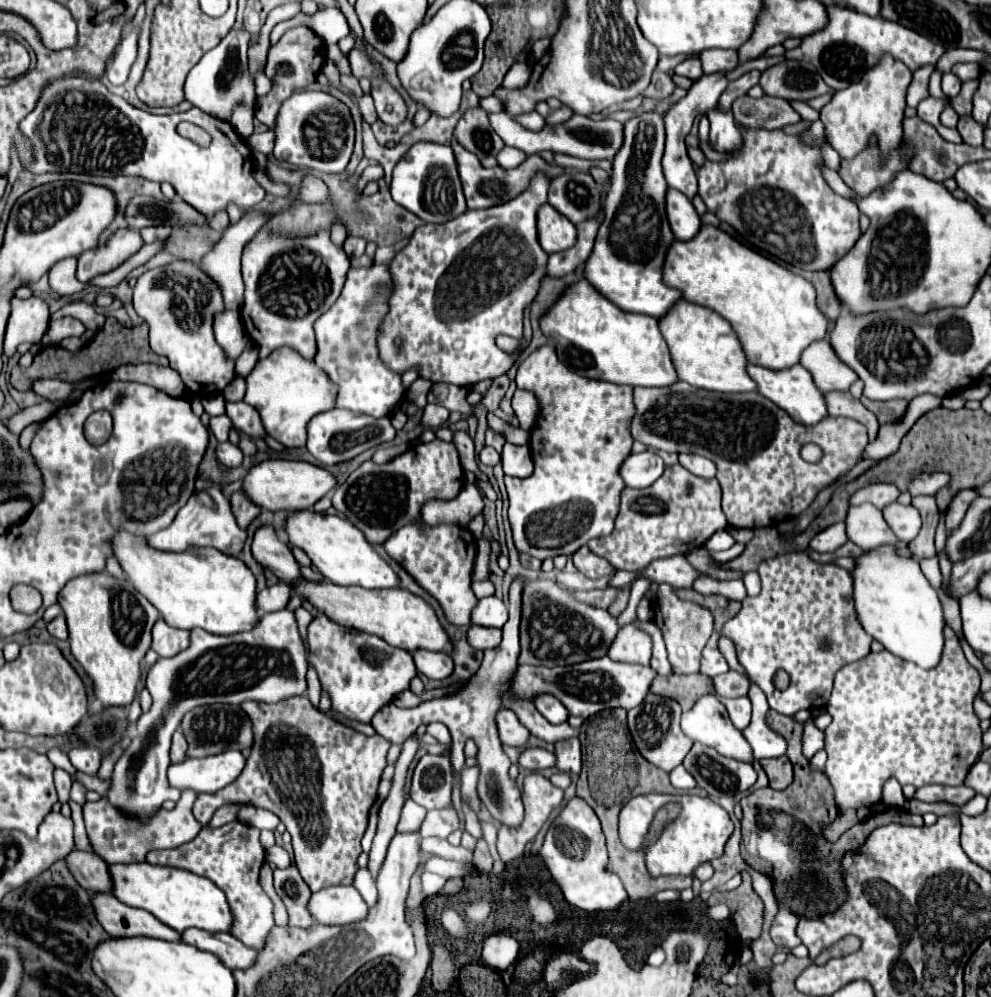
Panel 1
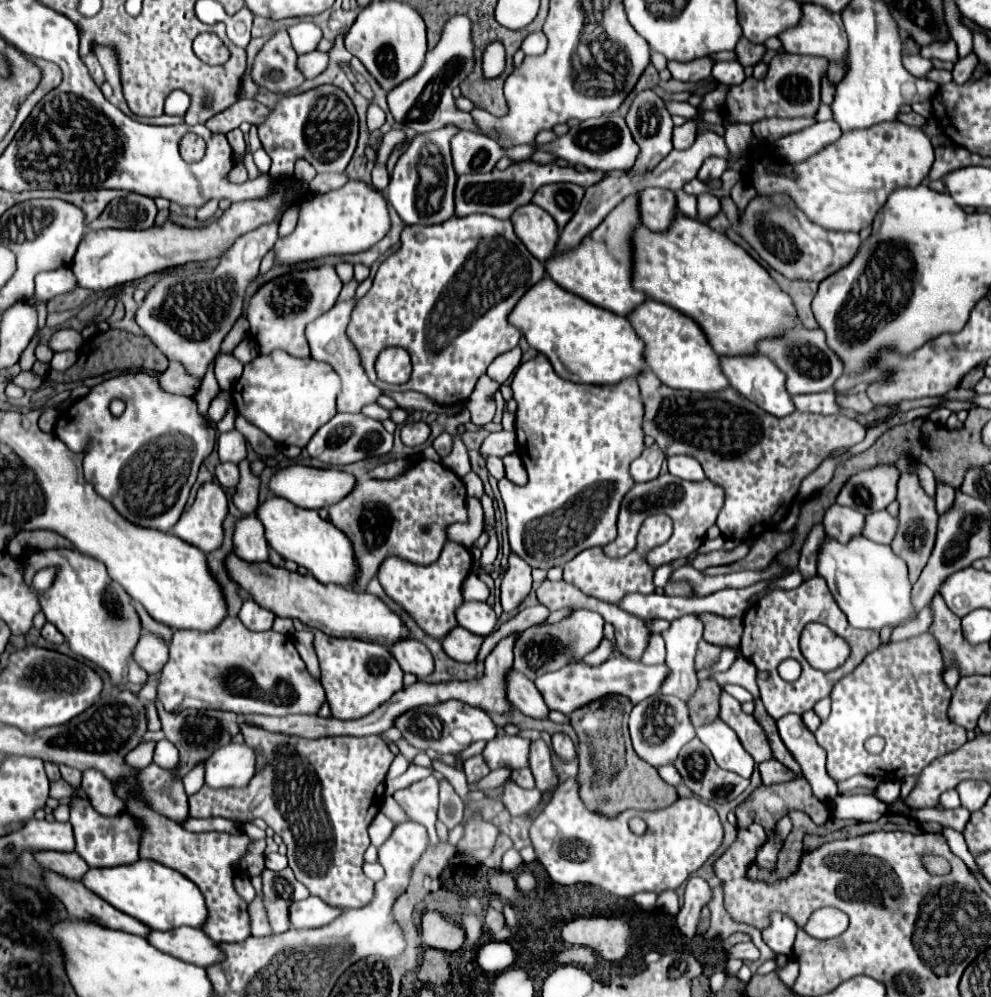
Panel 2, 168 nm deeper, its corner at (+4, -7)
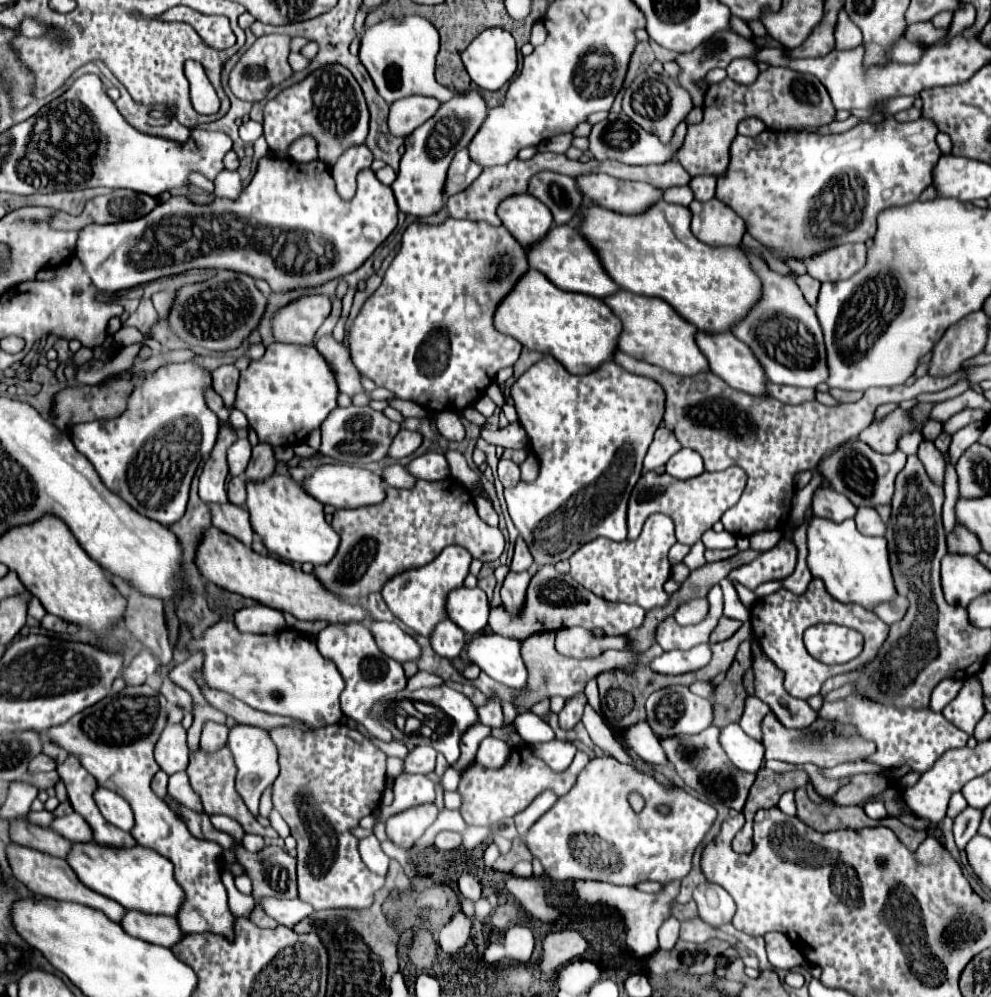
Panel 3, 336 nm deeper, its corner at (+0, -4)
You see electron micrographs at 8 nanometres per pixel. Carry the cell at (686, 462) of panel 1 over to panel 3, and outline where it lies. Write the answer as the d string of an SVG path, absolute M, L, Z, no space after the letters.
M681 449L677 451L665 465L665 473L675 477L675 479L691 479L697 477L705 471L703 467L703 459L699 457L699 453L691 451L691 449Z

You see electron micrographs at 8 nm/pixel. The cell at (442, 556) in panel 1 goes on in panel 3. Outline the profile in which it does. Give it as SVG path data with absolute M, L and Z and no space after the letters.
M451 545L451 547L445 547L437 559L433 559L431 563L427 563L425 567L419 567L419 569L411 569L411 571L405 571L401 575L397 575L395 579L391 579L381 595L383 595L383 601L387 603L389 611L401 621L405 623L409 629L413 629L417 635L423 635L423 637L429 637L431 635L431 629L435 629L435 625L443 619L447 619L447 613L445 613L445 599L447 599L447 593L451 589L457 589L457 587L463 587L463 581L469 573L469 565L471 565L471 553L467 553L467 549L463 547L457 547L457 545Z

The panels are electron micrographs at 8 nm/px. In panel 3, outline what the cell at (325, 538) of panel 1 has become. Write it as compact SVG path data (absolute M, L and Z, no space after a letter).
M273 473L263 481L245 481L247 509L251 515L251 527L263 539L263 545L281 559L323 565L331 561L339 547L339 535L323 517L323 503L311 497L301 483L287 475Z

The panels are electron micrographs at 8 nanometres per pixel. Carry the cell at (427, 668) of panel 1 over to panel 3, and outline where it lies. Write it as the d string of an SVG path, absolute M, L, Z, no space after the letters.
M371 621L371 635L375 637L377 647L393 657L399 663L405 661L415 661L421 653L419 645L415 643L415 639L407 633L403 633L399 629L399 625L395 623L387 623L387 621Z

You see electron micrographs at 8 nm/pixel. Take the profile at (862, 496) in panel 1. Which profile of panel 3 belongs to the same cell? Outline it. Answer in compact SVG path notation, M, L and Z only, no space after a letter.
M861 439L855 441L845 441L841 443L831 455L823 457L817 465L817 471L821 473L823 479L829 479L829 485L849 497L849 501L855 507L877 507L881 503L889 503L893 497L893 481L895 475L903 469L905 465L905 453L895 451L889 455L881 455L873 451L867 443Z

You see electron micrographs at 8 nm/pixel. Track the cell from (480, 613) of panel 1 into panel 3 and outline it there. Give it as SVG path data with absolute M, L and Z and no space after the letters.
M459 587L453 589L447 595L447 617L461 627L467 635L475 635L481 633L487 627L487 617L489 617L489 601L485 591L481 591L479 587L475 589L467 589L467 587Z

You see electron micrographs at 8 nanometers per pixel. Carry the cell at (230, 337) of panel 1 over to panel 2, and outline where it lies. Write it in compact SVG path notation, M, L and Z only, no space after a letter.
M219 352L215 358L215 378L221 386L221 390L229 392L233 382L241 376L243 364L231 354L231 352Z

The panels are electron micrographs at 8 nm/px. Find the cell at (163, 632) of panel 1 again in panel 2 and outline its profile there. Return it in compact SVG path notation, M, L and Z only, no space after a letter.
M143 634L133 652L133 660L149 674L159 674L169 660L169 642L157 634Z

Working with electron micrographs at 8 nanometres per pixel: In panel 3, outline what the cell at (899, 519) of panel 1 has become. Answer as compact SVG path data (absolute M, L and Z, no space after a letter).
M859 507L855 523L863 535L881 535L881 537L885 535L885 525L873 507Z

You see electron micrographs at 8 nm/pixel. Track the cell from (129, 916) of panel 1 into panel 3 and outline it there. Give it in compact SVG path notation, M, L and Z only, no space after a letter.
M9 843L7 845L7 861L11 865L11 871L13 871L13 877L27 885L27 889L35 895L43 895L43 897L51 897L51 899L59 899L59 901L73 901L73 903L81 903L81 905L87 905L87 907L93 907L93 909L99 909L103 911L111 921L119 923L123 919L123 913L125 909L117 903L117 901L111 901L103 895L97 895L95 891L87 889L79 879L77 875L73 873L73 869L69 869L67 861L65 859L59 859L59 857L51 857L47 853L39 853L35 849L27 849L23 845L15 845L15 843Z

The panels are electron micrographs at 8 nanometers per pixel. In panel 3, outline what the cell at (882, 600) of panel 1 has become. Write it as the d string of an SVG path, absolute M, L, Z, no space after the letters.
M813 515L807 525L807 551L807 567L811 575L819 577L827 591L841 603L859 603L871 611L877 603L895 597L887 541L883 537L867 537L859 533L853 519L835 523Z

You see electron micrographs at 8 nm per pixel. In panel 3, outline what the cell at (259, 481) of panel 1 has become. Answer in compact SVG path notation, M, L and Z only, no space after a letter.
M321 465L307 477L303 487L309 495L315 495L317 501L321 501L323 505L333 505L335 509L357 509L365 505L377 505L385 499L387 491L387 485L383 477L379 477L379 473L351 465Z

